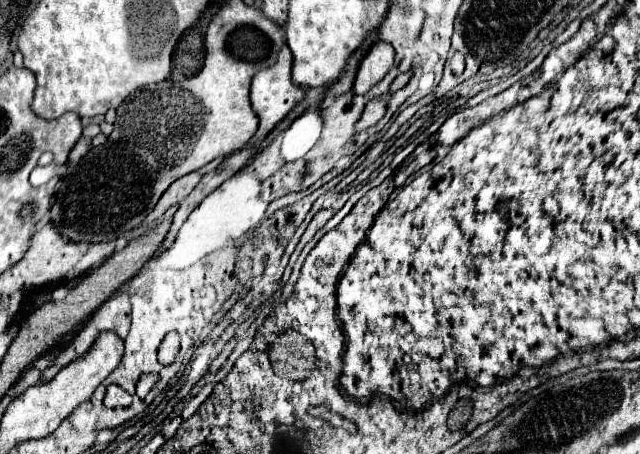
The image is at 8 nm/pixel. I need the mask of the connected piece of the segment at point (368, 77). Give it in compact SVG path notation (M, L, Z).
M377 42L361 60L359 70L355 74L353 92L355 94L367 94L383 76L391 70L395 58L395 50L391 44Z

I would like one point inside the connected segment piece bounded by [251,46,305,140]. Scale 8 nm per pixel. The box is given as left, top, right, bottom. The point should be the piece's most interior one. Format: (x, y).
(273, 94)

